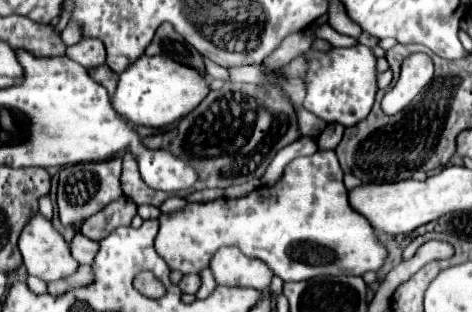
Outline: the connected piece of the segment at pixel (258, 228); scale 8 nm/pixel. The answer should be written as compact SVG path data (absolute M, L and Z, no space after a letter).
M318 150L312 156L292 160L292 164L284 168L284 176L274 186L260 186L242 198L194 202L182 210L162 214L158 220L160 234L154 240L154 248L166 260L170 270L178 270L182 274L200 274L204 268L208 268L212 256L222 246L238 246L242 254L266 262L270 270L284 282L310 280L320 274L362 276L366 270L380 270L386 260L386 248L376 238L376 232L368 220L348 204L342 168L334 150Z

